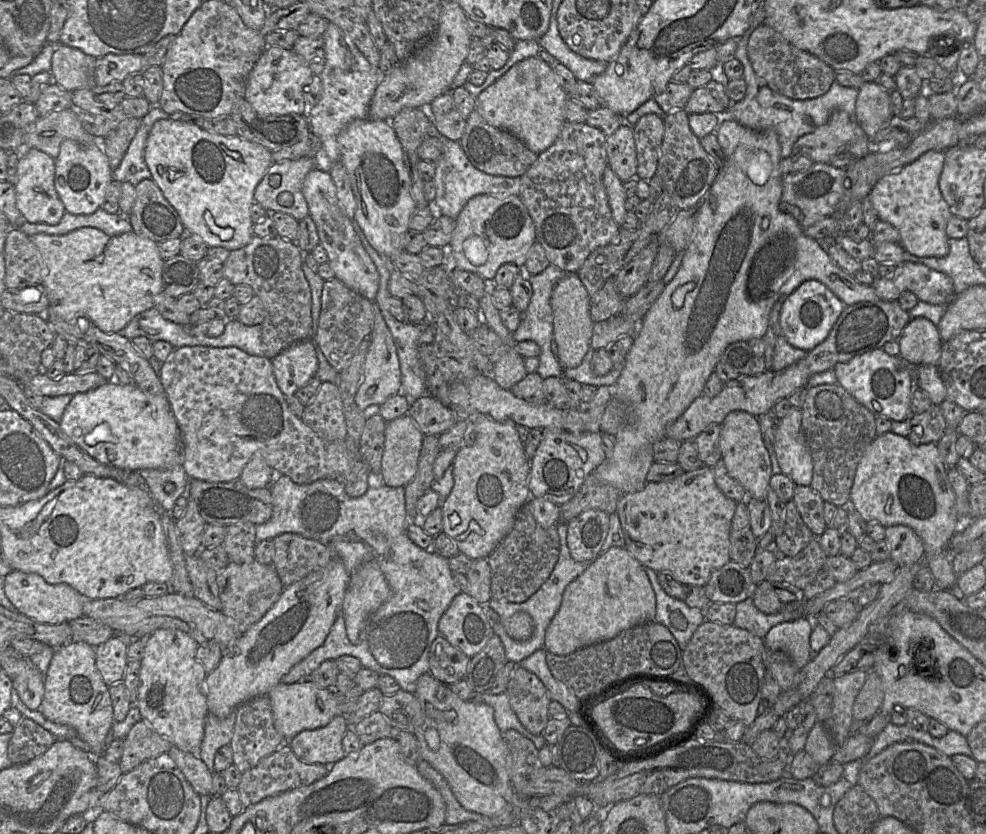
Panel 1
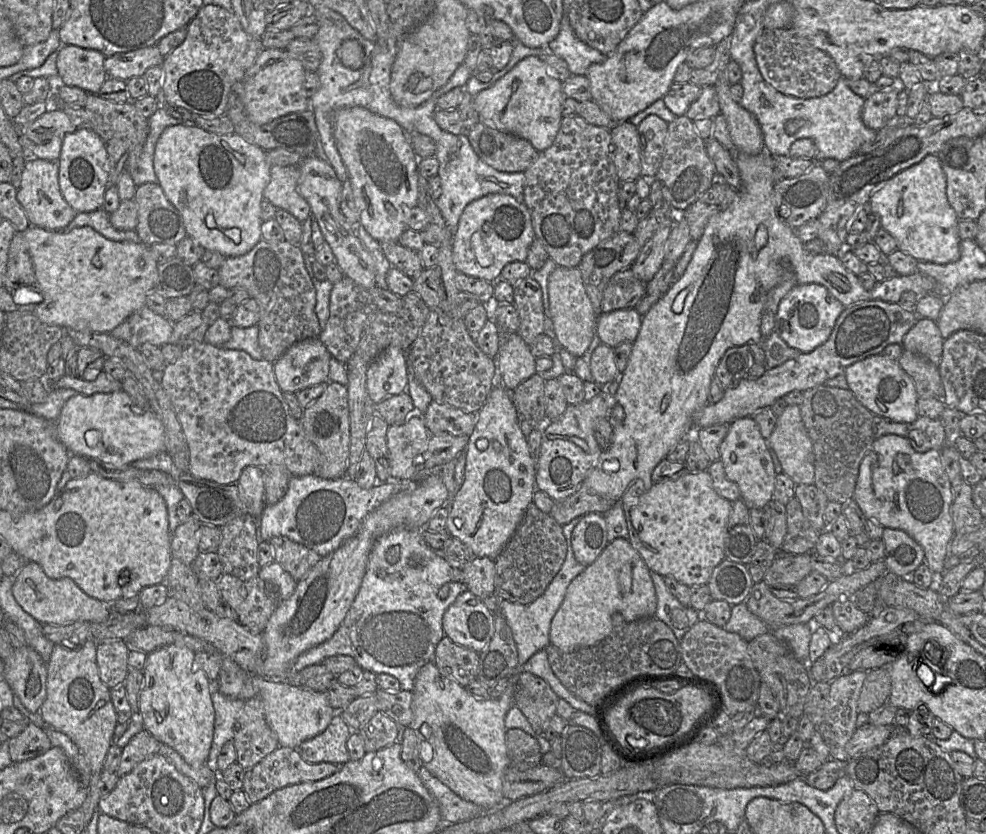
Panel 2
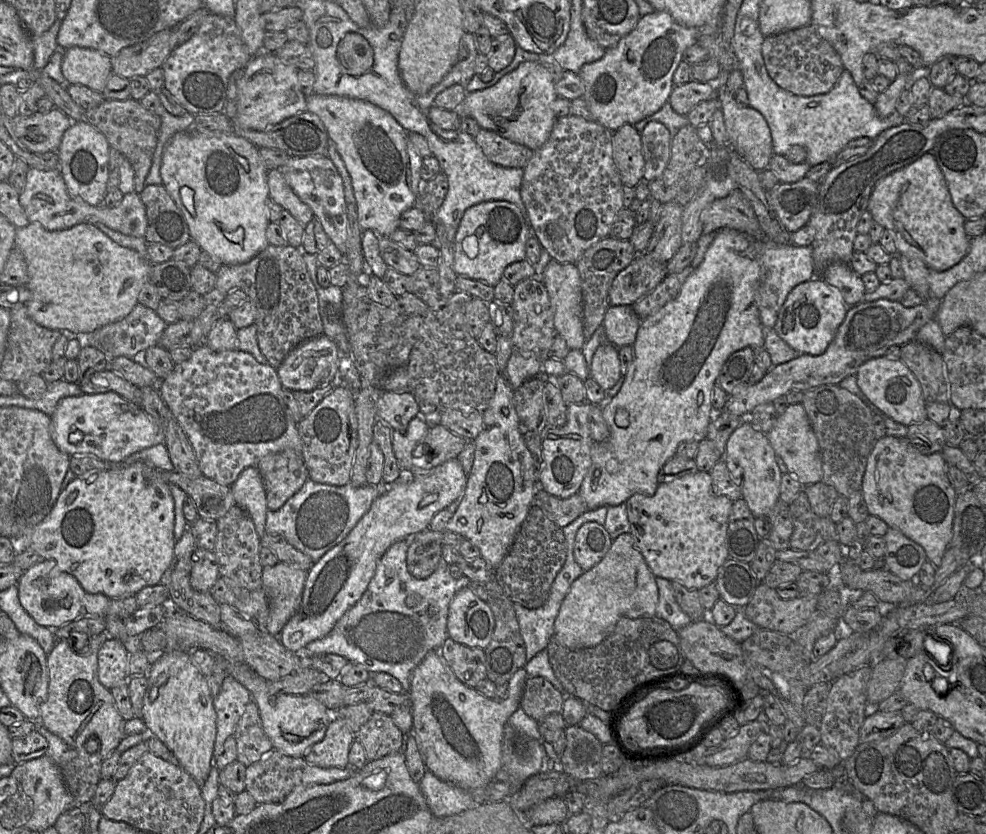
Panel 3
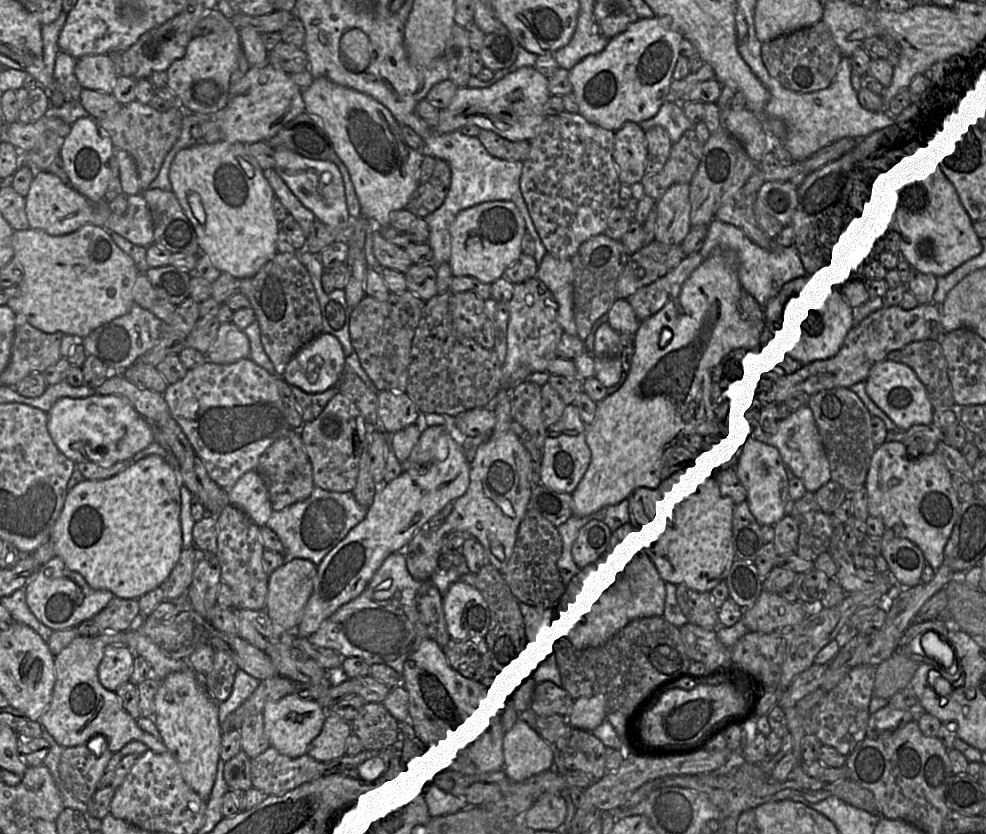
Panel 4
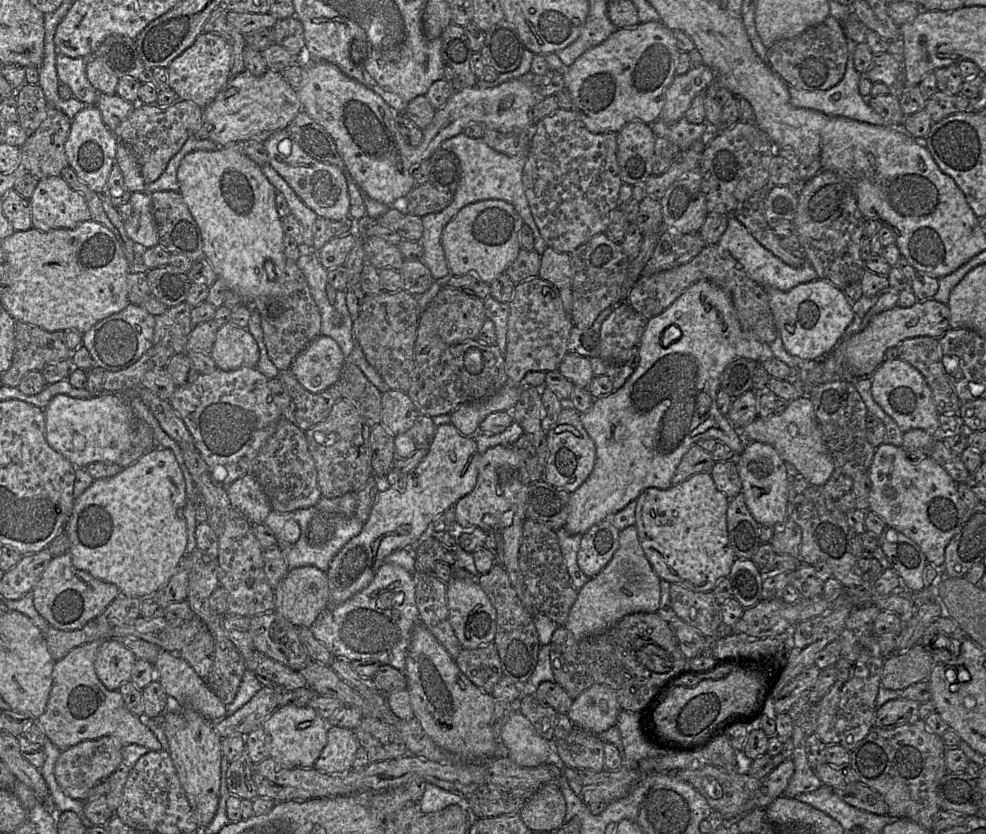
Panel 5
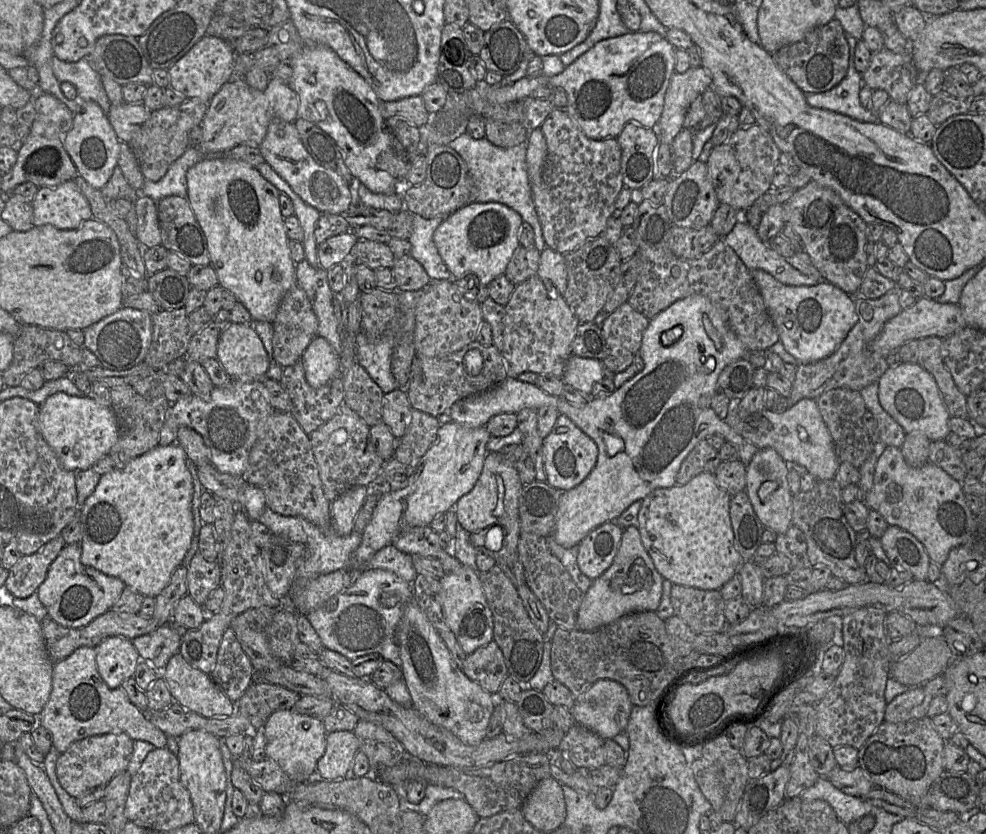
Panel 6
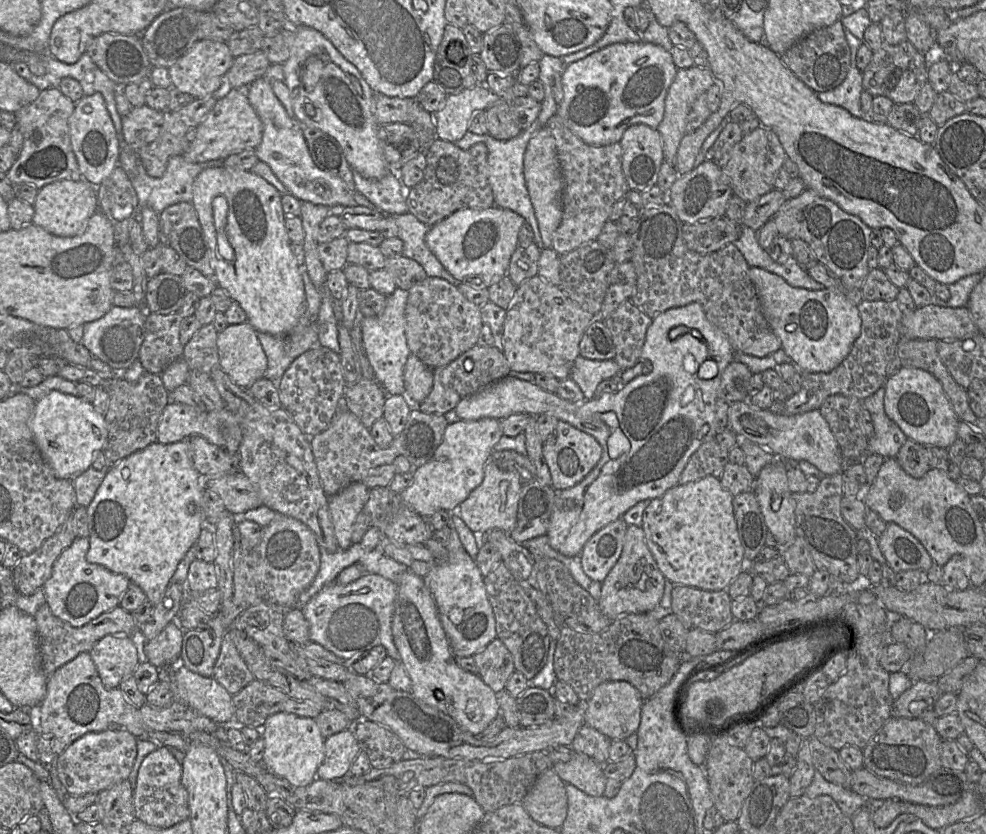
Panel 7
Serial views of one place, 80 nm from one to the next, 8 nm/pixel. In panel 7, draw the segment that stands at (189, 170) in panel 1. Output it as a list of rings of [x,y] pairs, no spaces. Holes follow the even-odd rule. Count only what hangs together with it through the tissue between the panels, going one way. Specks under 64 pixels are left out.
[[[212,167],[201,171],[193,182],[192,205],[210,248],[210,261],[215,271],[215,281],[231,299],[237,302],[247,314],[249,322],[256,331],[278,337],[285,337],[307,313],[307,301],[299,265],[291,250],[285,226],[285,214],[281,204],[282,194],[261,176],[251,171],[229,167]],[[224,196],[228,202],[228,212],[224,233],[235,252],[233,261],[225,260],[219,253],[217,230],[214,221],[213,201]]]

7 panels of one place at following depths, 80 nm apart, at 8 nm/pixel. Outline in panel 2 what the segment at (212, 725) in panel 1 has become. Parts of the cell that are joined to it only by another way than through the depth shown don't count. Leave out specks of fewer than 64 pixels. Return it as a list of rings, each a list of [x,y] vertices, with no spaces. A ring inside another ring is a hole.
[[[214,685],[212,693],[212,703],[215,712],[214,733],[211,748],[205,762],[212,772],[219,772],[217,770],[217,757],[222,746],[226,742],[232,741],[234,724],[245,701],[222,694]]]

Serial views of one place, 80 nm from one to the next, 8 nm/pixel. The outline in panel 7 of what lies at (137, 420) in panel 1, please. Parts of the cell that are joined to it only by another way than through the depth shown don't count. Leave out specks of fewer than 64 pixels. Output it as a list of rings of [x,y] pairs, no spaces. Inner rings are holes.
[[[57,390],[51,391],[42,399],[36,401],[30,421],[30,429],[44,459],[51,467],[55,477],[59,479],[74,479],[77,475],[86,471],[92,465],[96,453],[104,450],[108,437],[105,416],[97,412],[91,402]]]

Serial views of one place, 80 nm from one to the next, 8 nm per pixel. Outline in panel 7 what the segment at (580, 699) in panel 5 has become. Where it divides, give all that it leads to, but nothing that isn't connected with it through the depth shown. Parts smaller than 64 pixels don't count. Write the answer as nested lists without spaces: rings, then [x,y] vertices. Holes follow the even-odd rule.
[[[603,682],[594,689],[591,697],[585,702],[584,722],[611,740],[625,740],[639,728],[643,702],[640,692],[629,682]]]

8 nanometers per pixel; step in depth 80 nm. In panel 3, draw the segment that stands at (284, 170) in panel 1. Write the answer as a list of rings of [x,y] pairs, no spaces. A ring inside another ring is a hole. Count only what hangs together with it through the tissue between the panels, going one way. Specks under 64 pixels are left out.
[[[269,170],[267,181],[270,200],[287,210],[303,227],[314,218],[312,209],[294,193],[281,170]]]

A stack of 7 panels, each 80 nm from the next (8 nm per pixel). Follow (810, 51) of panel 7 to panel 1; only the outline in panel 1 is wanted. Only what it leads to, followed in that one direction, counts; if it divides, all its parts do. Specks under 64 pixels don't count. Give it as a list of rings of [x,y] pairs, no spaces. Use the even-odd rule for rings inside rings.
[[[761,24],[751,33],[747,54],[756,75],[773,92],[795,100],[813,99],[824,95],[835,82],[836,72],[815,55],[800,50],[773,28]]]

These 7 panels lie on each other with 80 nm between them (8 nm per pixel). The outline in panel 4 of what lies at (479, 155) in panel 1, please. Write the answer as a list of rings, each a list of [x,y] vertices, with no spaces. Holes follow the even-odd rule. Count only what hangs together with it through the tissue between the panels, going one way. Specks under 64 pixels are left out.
[[[481,130],[477,136],[488,153],[508,161],[525,161],[529,155],[530,144],[527,140],[510,141],[491,130]]]

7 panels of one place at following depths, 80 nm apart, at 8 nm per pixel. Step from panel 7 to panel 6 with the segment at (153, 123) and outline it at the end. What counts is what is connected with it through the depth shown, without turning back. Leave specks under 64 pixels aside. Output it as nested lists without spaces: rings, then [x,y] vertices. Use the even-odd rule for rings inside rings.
[[[142,103],[111,104],[107,118],[119,141],[129,143],[133,135],[147,121],[150,112]]]

